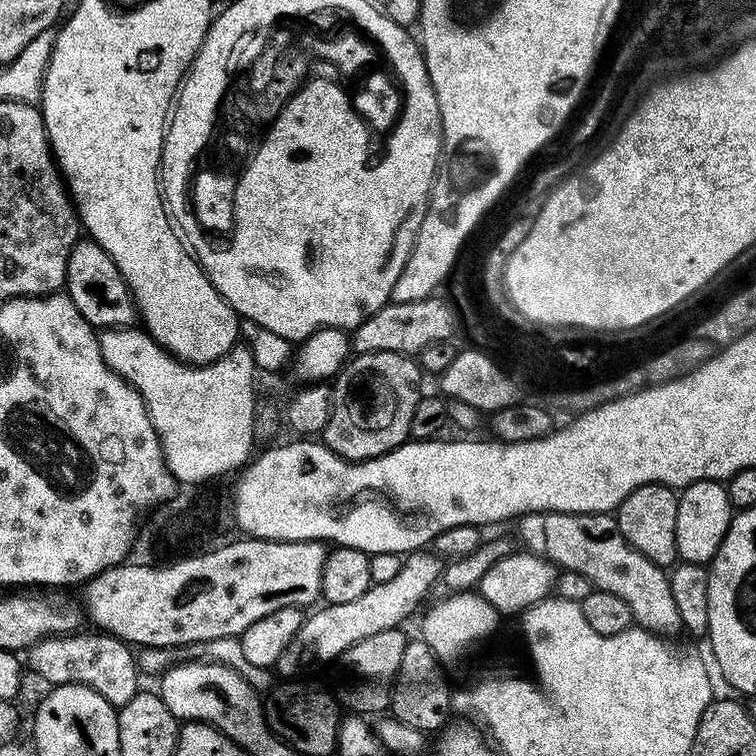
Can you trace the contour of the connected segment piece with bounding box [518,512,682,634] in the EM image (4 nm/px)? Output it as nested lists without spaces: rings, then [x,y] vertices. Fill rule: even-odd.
[[[532,512],[519,517],[520,540],[523,551],[543,556],[557,569],[578,574],[589,580],[593,589],[614,594],[630,606],[633,621],[647,632],[669,634],[680,632],[678,606],[674,606],[674,594],[670,594],[668,572],[659,568],[628,545],[628,540],[616,525],[616,517],[602,512]]]

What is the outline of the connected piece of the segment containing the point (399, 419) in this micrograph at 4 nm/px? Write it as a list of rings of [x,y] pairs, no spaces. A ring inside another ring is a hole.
[[[361,352],[353,355],[351,359],[345,363],[344,367],[336,373],[331,381],[332,389],[332,413],[326,422],[322,433],[322,443],[324,447],[329,448],[334,454],[338,454],[344,460],[369,460],[375,456],[381,456],[383,452],[389,452],[405,443],[409,439],[412,430],[412,419],[414,418],[414,410],[418,406],[418,402],[422,399],[421,393],[416,393],[416,388],[412,384],[416,384],[422,377],[422,369],[415,359],[411,356],[403,356],[401,352]]]

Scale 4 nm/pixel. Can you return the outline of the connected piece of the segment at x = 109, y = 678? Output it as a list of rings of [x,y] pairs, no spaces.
[[[71,633],[67,636],[54,636],[32,645],[26,654],[26,664],[50,686],[57,684],[80,684],[102,694],[110,704],[119,708],[130,702],[140,690],[140,671],[136,665],[133,649],[123,640],[107,633]]]

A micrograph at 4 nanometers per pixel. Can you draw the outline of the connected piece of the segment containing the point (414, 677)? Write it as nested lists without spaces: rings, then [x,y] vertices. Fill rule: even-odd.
[[[409,639],[402,654],[402,666],[398,666],[398,674],[392,685],[391,715],[397,716],[406,726],[414,726],[414,730],[419,732],[439,733],[449,723],[448,715],[452,712],[452,692],[448,689],[448,680],[443,671],[445,669],[424,640]]]

